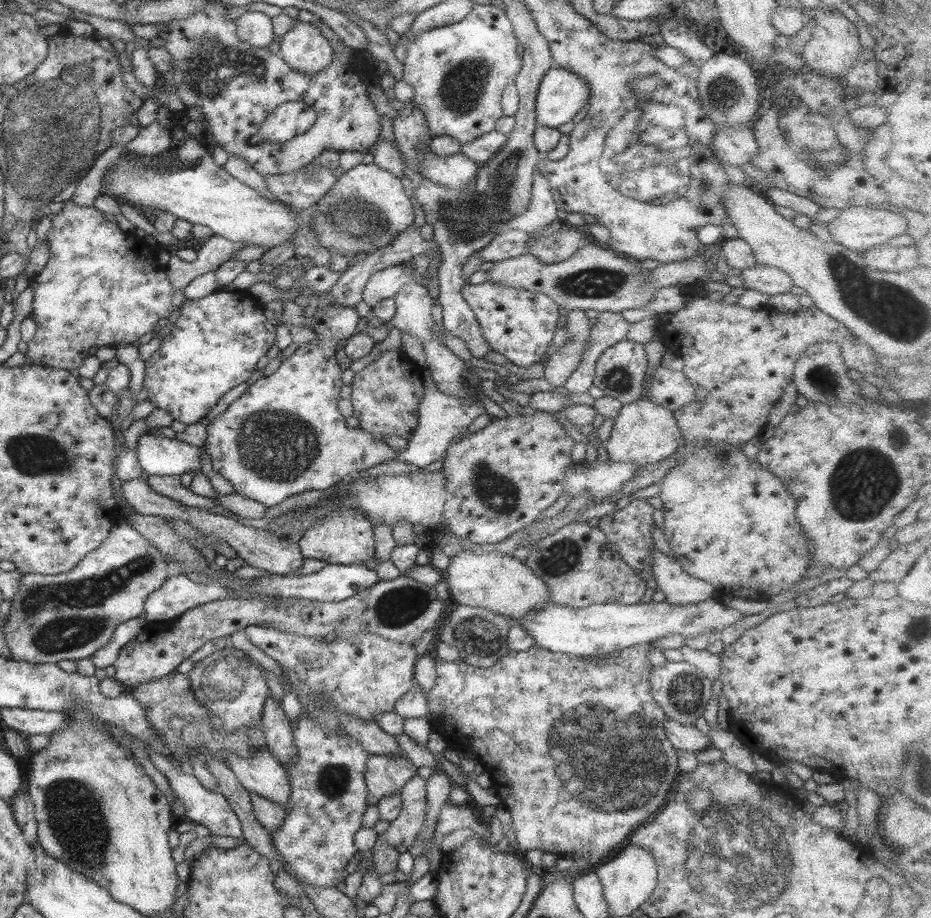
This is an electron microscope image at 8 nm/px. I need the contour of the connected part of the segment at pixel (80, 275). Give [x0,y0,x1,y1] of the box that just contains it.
[25,201,185,375]

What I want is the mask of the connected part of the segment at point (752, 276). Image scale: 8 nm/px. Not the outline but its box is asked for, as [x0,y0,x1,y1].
[741,263,794,296]

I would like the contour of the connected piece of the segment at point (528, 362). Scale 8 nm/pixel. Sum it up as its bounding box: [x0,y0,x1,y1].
[461,281,560,368]

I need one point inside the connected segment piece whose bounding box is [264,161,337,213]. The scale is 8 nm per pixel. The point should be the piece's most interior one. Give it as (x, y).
(302, 190)

